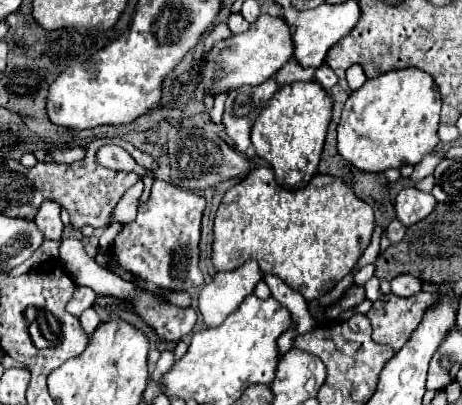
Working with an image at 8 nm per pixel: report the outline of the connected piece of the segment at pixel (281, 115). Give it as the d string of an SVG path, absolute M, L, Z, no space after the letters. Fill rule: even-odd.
M317 80L293 82L281 86L267 108L263 108L251 128L251 144L255 154L267 160L281 186L305 186L317 172L327 126L331 122L333 98Z

